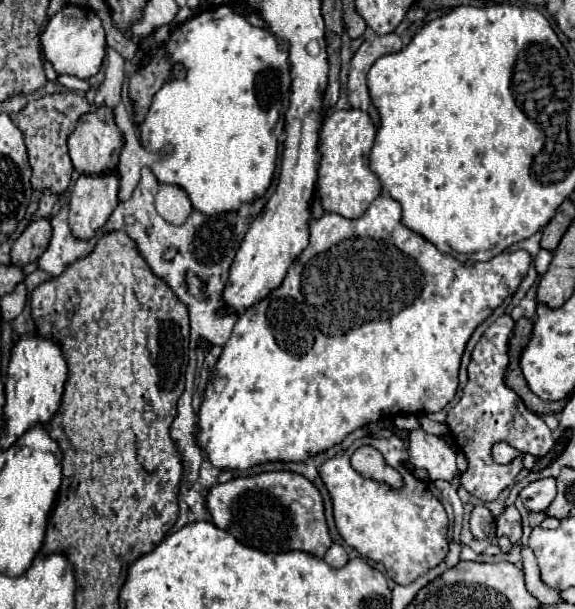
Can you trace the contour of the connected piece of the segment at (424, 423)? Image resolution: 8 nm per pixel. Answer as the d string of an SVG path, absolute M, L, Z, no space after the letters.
M421 415L419 419L421 419L421 429L427 433L433 433L433 435L447 435L449 433L449 427L445 423L435 423L435 421L427 419L425 415Z

